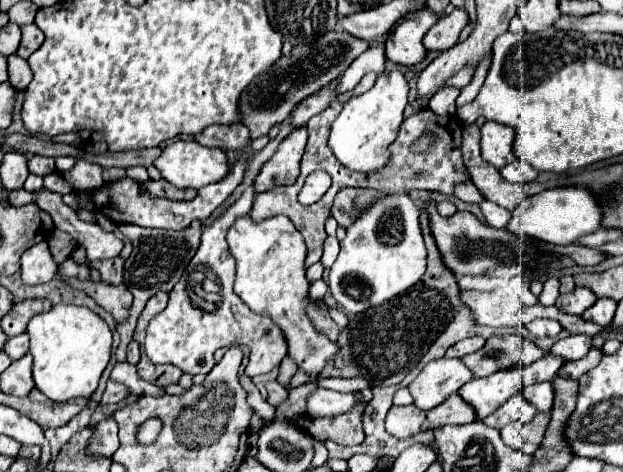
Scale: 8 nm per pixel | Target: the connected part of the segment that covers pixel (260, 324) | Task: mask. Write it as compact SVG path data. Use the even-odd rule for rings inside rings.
M248 187L244 195L220 215L204 233L202 243L186 267L182 279L170 291L168 307L156 315L146 331L146 355L156 365L176 365L184 373L210 373L214 367L214 351L230 345L246 345L250 349L250 363L246 367L248 377L264 375L280 365L286 357L286 341L282 331L262 315L252 313L240 297L234 293L236 261L228 249L226 233L232 223L248 215L254 201L254 189Z

